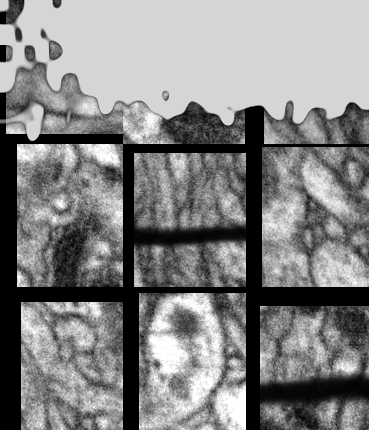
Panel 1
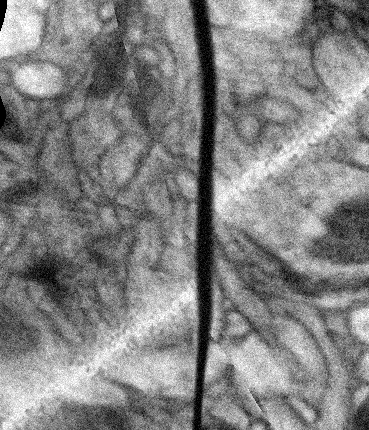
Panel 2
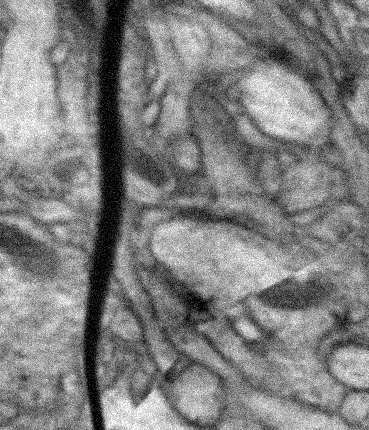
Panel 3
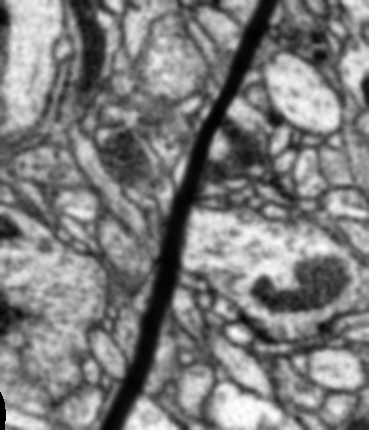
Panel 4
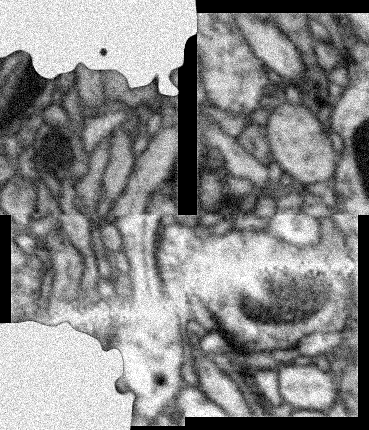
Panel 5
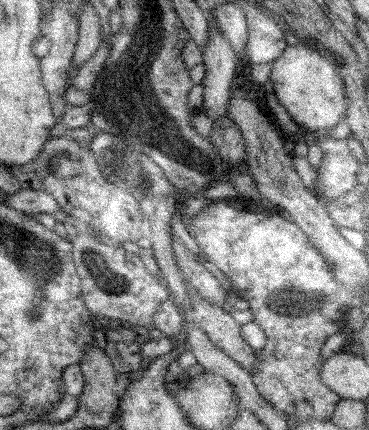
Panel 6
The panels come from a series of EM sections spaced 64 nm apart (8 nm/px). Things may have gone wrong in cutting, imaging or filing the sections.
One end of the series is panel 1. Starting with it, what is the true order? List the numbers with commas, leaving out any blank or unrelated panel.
1, 2, 5, 4, 3, 6

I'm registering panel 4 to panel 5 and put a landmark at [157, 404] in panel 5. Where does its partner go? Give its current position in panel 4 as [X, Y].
[162, 389]

